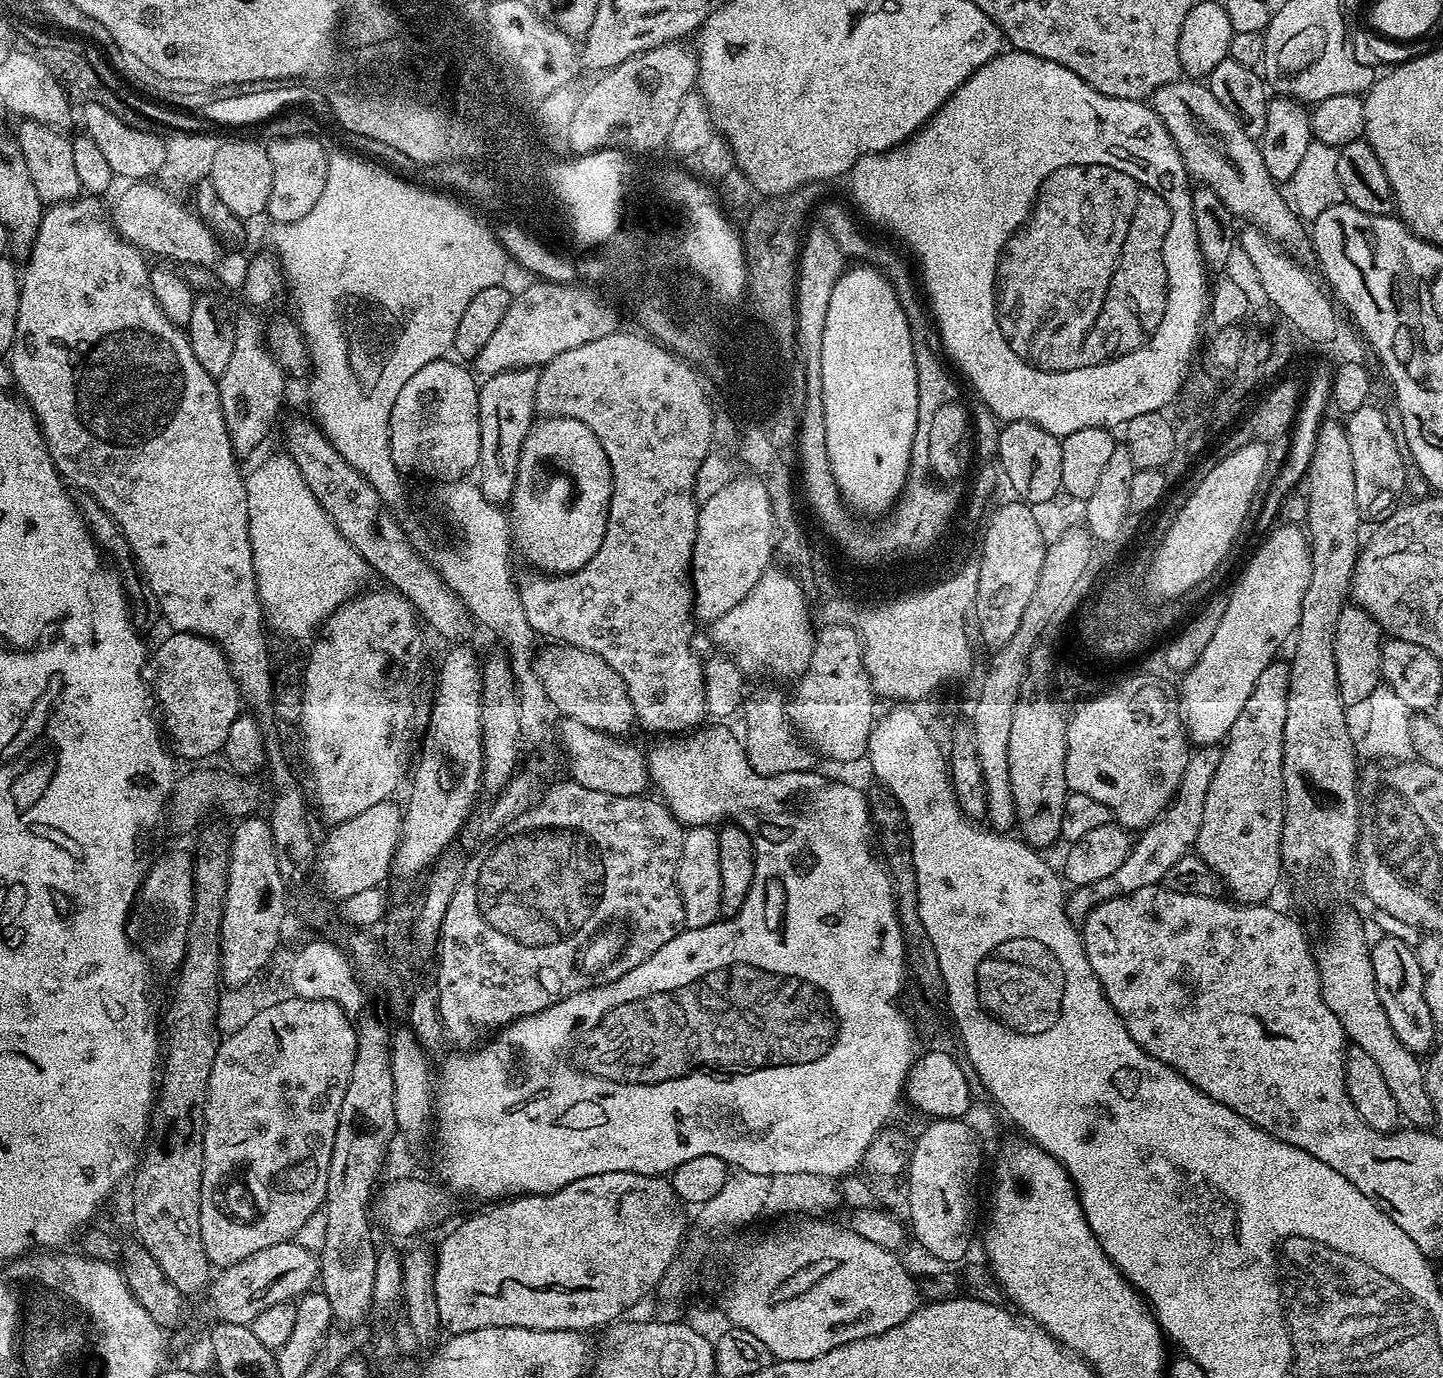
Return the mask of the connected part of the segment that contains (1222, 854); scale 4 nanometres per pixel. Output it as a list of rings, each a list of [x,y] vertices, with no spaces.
[[[1277,658],[1262,670],[1254,690],[1250,690],[1250,698],[1246,698],[1246,706],[1242,706],[1242,714],[1238,714],[1238,718],[1234,718],[1234,726],[1230,726],[1221,762],[1206,792],[1201,829],[1194,847],[1195,855],[1201,856],[1206,866],[1214,870],[1227,895],[1237,904],[1271,901],[1284,871],[1280,847],[1284,833],[1284,731],[1291,665],[1282,660]]]

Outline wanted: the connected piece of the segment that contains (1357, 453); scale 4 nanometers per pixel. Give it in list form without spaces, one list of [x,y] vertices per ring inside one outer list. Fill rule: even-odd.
[[[1367,402],[1348,414],[1344,424],[1350,438],[1350,455],[1354,457],[1354,494],[1358,497],[1358,514],[1364,522],[1381,522],[1400,507],[1410,475],[1409,469],[1404,469],[1406,456],[1397,433],[1396,436],[1392,433],[1383,410],[1373,404]]]

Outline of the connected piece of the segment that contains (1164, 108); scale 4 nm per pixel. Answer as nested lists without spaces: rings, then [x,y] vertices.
[[[1181,78],[1170,82],[1152,92],[1150,106],[1166,126],[1174,146],[1178,146],[1178,154],[1186,166],[1189,177],[1197,185],[1214,190],[1214,194],[1218,194],[1218,198],[1226,202],[1226,206],[1232,211],[1237,221],[1244,220],[1240,222],[1259,228],[1289,253],[1300,258],[1313,255],[1305,221],[1296,215],[1296,210],[1292,207],[1289,197],[1282,191],[1281,185],[1270,178],[1270,170],[1266,170],[1266,162],[1260,153],[1259,143],[1251,140],[1238,126],[1238,122],[1234,122],[1234,117],[1222,107],[1222,102],[1218,102],[1218,98],[1210,94],[1207,83],[1197,82],[1192,78]]]

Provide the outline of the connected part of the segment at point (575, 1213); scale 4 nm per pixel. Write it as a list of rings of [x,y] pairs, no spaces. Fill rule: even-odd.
[[[603,1172],[602,1174],[590,1174],[590,1178],[578,1178],[578,1182],[570,1182],[566,1186],[562,1186],[562,1190],[552,1192],[548,1196],[518,1196],[515,1198],[505,1199],[503,1202],[497,1203],[489,1212],[480,1212],[477,1216],[472,1216],[469,1220],[464,1220],[444,1241],[440,1244],[440,1249],[435,1249],[434,1252],[434,1287],[436,1289],[436,1318],[441,1329],[445,1328],[445,1333],[455,1334],[457,1332],[469,1332],[470,1330],[482,1330],[483,1328],[533,1328],[534,1330],[562,1330],[563,1332],[582,1332],[587,1333],[588,1328],[600,1328],[611,1325],[613,1322],[619,1321],[620,1316],[627,1308],[632,1308],[648,1291],[650,1293],[660,1283],[663,1274],[666,1273],[666,1268],[675,1258],[675,1254],[679,1251],[681,1244],[684,1241],[686,1229],[689,1227],[690,1220],[687,1216],[684,1217],[686,1211],[685,1205],[676,1196],[676,1191],[672,1188],[671,1179],[665,1178],[663,1175],[657,1174],[647,1176],[641,1172]]]

